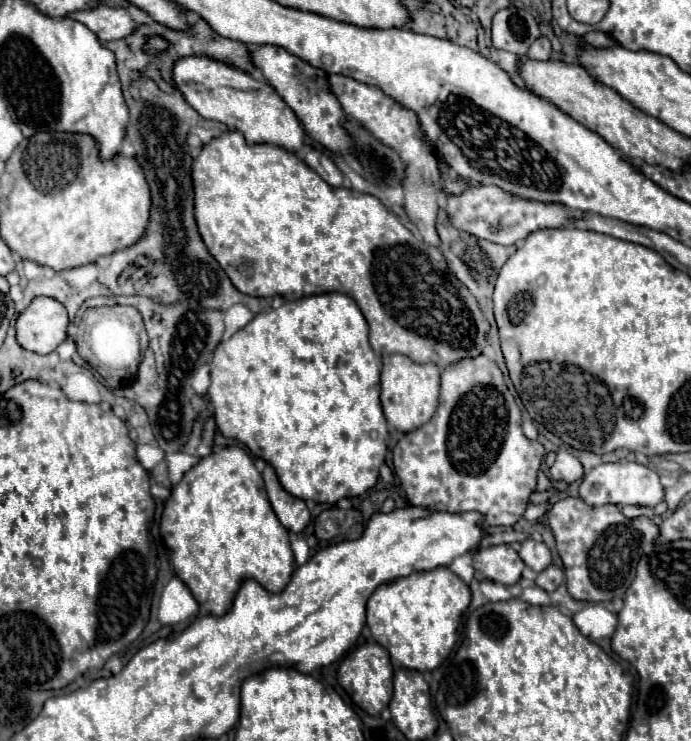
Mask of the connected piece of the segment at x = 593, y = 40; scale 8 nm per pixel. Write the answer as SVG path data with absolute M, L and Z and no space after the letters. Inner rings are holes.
M589 32L589 34L583 36L583 42L591 44L591 46L595 46L595 48L601 48L601 46L613 46L613 44L615 44L615 40L609 38L609 36L603 34L603 32Z

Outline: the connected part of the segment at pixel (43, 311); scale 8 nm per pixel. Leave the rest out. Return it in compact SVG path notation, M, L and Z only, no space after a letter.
M35 298L17 318L17 342L37 354L53 352L67 340L69 316L65 306L55 298Z

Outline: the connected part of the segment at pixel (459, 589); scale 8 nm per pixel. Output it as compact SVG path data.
M447 566L431 572L413 572L389 584L381 584L367 602L367 626L373 638L389 650L391 662L409 670L435 670L453 650L459 638L461 616L471 602L469 586Z

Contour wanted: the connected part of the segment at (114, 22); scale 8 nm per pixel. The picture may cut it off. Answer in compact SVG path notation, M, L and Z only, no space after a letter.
M99 4L99 8L87 8L87 12L75 12L75 16L67 18L85 24L103 44L109 40L125 38L137 26L127 10L127 4L123 4L121 8L109 8Z

